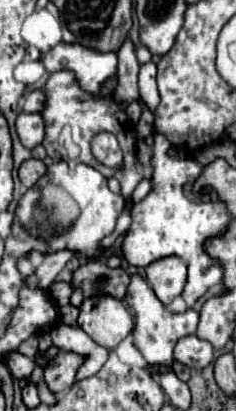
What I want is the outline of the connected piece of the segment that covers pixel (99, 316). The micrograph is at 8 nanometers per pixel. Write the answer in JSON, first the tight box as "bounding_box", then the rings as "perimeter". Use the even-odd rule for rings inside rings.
{"bounding_box":[78,295,134,349],"perimeter":[[[112,295],[88,297],[80,305],[78,325],[102,347],[114,349],[132,333],[134,315],[122,299]]]}

